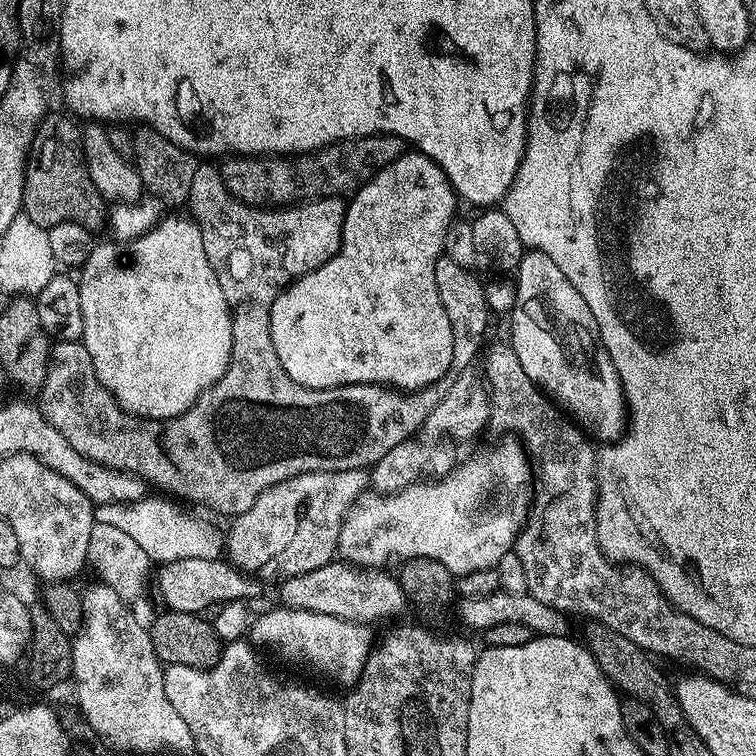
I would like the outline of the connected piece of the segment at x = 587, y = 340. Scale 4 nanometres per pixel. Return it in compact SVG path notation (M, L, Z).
M525 251L523 258L520 259L518 275L520 280L518 279L516 284L516 307L510 313L512 319L510 343L518 354L518 362L522 362L522 370L526 370L526 374L534 381L537 388L547 393L553 401L563 405L570 413L571 419L589 437L597 441L604 440L603 442L619 440L629 425L628 401L624 399L624 387L620 375L604 341L600 338L600 326L586 298L578 292L570 282L570 278L562 274L558 262L554 262L554 258L541 252Z

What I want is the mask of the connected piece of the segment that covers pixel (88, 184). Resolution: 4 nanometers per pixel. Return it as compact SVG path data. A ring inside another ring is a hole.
M49 111L36 132L24 175L22 210L31 220L38 222L38 226L46 229L58 226L58 222L63 220L73 220L87 228L99 230L103 224L105 227L109 223L110 208L88 173L81 125L76 125L77 121L67 111L64 112Z

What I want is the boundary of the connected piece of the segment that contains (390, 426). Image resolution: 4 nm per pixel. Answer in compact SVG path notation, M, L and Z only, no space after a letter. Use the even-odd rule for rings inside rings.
M197 163L194 170L194 179L190 185L190 194L186 201L186 208L202 230L202 246L206 246L206 258L210 258L210 266L214 266L214 274L222 286L222 294L226 298L226 302L232 313L232 357L228 363L228 369L222 374L222 378L218 378L218 382L211 384L194 401L190 410L186 410L180 416L175 416L169 420L147 420L145 416L130 414L113 398L110 390L96 377L94 362L90 358L86 346L80 340L56 340L51 345L48 353L46 378L38 389L38 395L40 395L38 407L40 413L46 418L46 422L50 422L50 426L54 426L54 430L58 430L58 434L62 434L62 438L66 438L66 442L70 442L70 446L74 446L74 450L78 450L78 454L82 454L87 460L94 460L99 464L106 465L107 468L117 468L120 472L136 475L150 484L152 482L164 486L168 491L185 496L186 499L193 500L196 504L205 504L206 507L213 508L214 511L228 516L227 518L238 517L246 510L250 510L250 506L254 506L256 499L266 489L286 479L284 460L286 463L292 464L291 471L293 473L314 472L317 470L350 470L351 468L368 470L377 464L386 454L390 454L390 450L394 450L394 446L398 446L406 440L413 439L423 429L426 418L430 418L430 410L434 410L434 406L438 406L438 402L442 402L442 398L446 398L450 386L454 386L454 382L458 382L458 378L462 373L469 371L475 365L472 363L475 362L476 355L479 352L481 355L482 349L485 347L486 339L484 340L484 335L488 332L488 318L490 318L485 285L475 276L477 273L473 269L458 266L458 262L454 262L446 254L441 256L439 262L436 263L438 298L442 298L442 306L450 318L450 326L454 334L454 358L450 362L450 370L446 370L446 374L442 378L438 378L438 382L434 382L430 386L419 390L409 391L407 394L383 384L343 384L337 388L307 388L298 382L294 382L294 378L290 378L290 374L282 368L282 362L278 362L278 354L274 350L274 342L270 338L270 310L272 309L272 303L276 301L278 293L287 288L293 280L298 279L299 276L305 276L308 272L312 272L326 262L330 262L330 258L334 258L338 254L338 250L342 246L345 207L345 201L339 196L326 196L315 200L305 200L291 206L257 206L255 204L247 204L238 198L234 198L234 194L230 194L230 190L226 190L226 186L222 182L220 169L215 163Z

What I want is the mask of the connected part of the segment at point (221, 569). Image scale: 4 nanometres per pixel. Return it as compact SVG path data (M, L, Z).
M178 558L165 560L155 569L154 588L155 584L165 609L200 614L205 611L203 608L215 609L229 600L251 601L251 596L259 594L261 581L247 572L241 572L224 558Z

